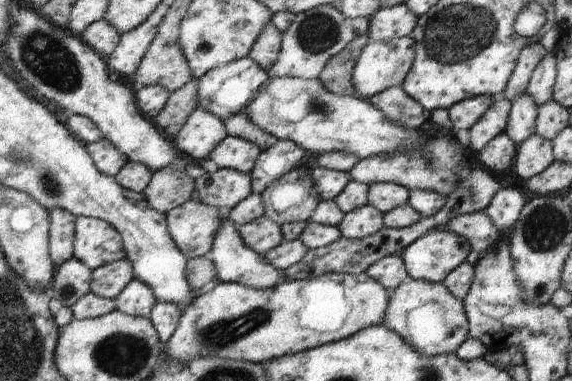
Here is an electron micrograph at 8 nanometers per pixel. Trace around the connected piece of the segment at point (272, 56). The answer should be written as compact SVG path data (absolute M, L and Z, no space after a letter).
M269 21L253 43L249 57L266 72L273 67L281 51L281 32Z

